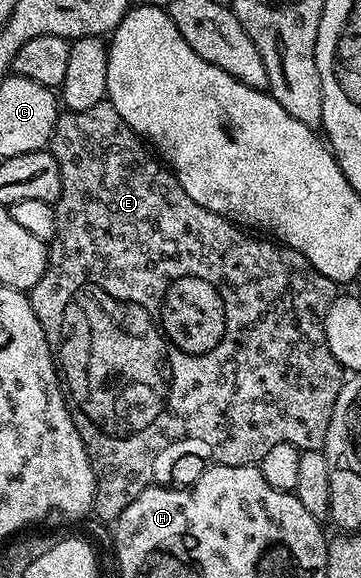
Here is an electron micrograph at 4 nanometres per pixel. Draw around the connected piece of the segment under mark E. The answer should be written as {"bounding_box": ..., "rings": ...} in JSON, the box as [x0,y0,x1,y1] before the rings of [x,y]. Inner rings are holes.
{"bounding_box":[29,101,345,525],"rings":[[[104,101],[93,105],[93,109],[67,111],[60,114],[59,119],[55,122],[55,132],[51,134],[49,150],[59,166],[61,185],[63,186],[59,198],[54,202],[57,213],[57,233],[49,244],[45,273],[41,277],[41,281],[37,281],[37,285],[31,288],[29,298],[33,305],[33,313],[37,313],[37,321],[41,321],[41,329],[49,341],[51,356],[55,358],[55,370],[59,372],[59,381],[63,384],[63,395],[67,398],[67,407],[71,410],[71,416],[77,425],[77,433],[81,433],[81,441],[91,459],[91,468],[95,474],[93,515],[96,515],[101,522],[107,523],[107,525],[114,524],[115,520],[121,517],[121,513],[125,513],[127,506],[146,487],[170,484],[172,482],[171,474],[174,473],[175,466],[182,459],[189,458],[190,455],[195,459],[211,459],[207,461],[220,467],[250,467],[259,464],[265,457],[265,453],[269,453],[269,449],[273,449],[273,445],[288,443],[298,447],[300,452],[322,449],[327,443],[327,430],[329,429],[329,421],[333,417],[333,405],[337,405],[337,397],[345,382],[344,369],[337,361],[337,357],[333,357],[333,353],[329,349],[329,341],[325,337],[325,313],[329,309],[329,305],[335,300],[336,283],[329,277],[317,273],[317,269],[313,269],[313,265],[309,265],[309,261],[305,261],[305,257],[301,257],[301,253],[297,253],[293,248],[284,247],[267,237],[250,239],[247,236],[250,234],[242,226],[232,223],[231,220],[225,219],[201,205],[197,205],[197,201],[193,201],[193,197],[189,197],[189,193],[185,193],[185,189],[181,189],[181,185],[175,180],[174,174],[154,154],[151,154],[152,156],[147,155],[148,148],[145,146],[144,140],[136,135],[133,129],[129,129],[129,125],[125,125],[121,113],[117,113],[117,109],[113,109],[110,102]]]}

